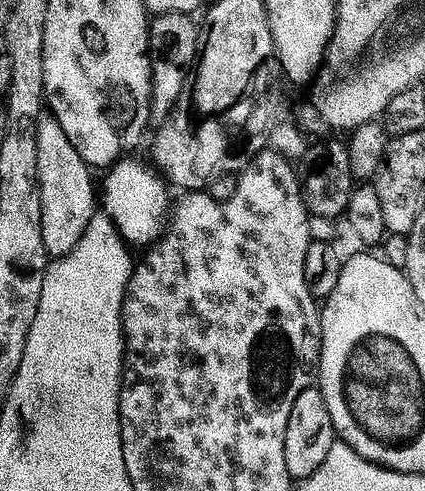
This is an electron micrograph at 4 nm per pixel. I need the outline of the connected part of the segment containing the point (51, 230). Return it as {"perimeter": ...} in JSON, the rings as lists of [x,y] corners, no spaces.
{"perimeter":[[[45,117],[40,120],[37,127],[37,144],[39,145],[37,184],[41,190],[41,232],[45,255],[59,260],[64,255],[70,255],[75,245],[83,241],[87,225],[91,225],[93,216],[98,214],[97,191],[93,188],[94,172],[81,155],[81,148],[74,140],[69,139],[61,127],[60,119],[56,117]]]}

